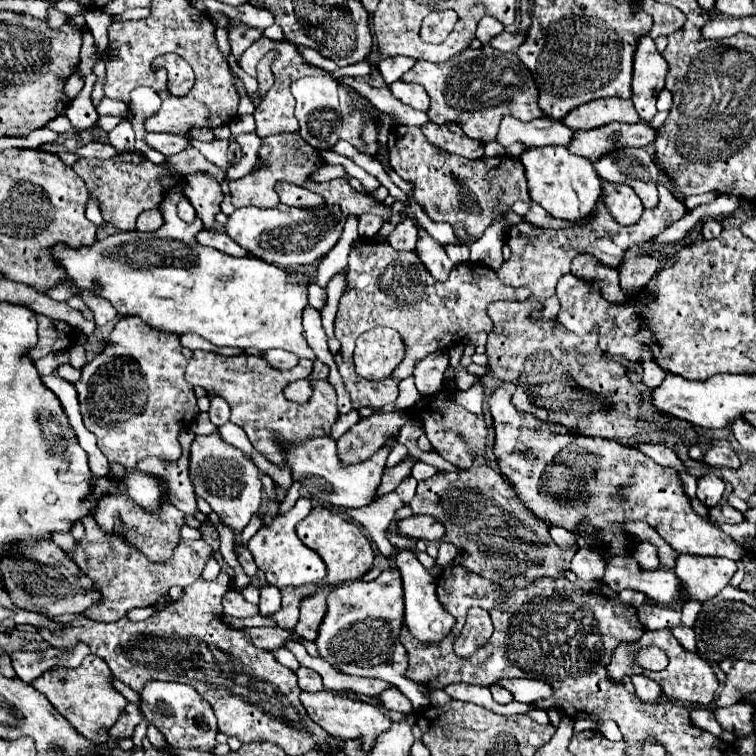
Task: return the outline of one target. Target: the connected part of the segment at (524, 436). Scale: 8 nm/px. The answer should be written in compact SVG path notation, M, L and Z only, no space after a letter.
M499 383L489 397L495 427L493 453L501 475L515 487L523 505L531 507L543 523L577 533L581 519L587 519L595 527L595 543L591 547L601 551L603 559L631 555L633 537L623 529L629 521L649 523L677 555L727 557L735 561L743 557L743 545L693 511L675 469L657 465L635 447L601 437L571 435L557 423L543 423L513 407L513 393L513 383Z

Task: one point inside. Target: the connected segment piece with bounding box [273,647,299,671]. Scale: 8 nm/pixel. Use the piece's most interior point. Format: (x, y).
(286, 658)

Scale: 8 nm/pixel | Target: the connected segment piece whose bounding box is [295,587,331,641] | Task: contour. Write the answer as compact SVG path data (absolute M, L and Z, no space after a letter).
M323 587L319 589L315 595L303 599L303 603L299 605L299 623L295 625L295 633L307 641L315 641L317 637L317 629L319 629L319 623L323 621L323 615L325 615L325 597L329 593L331 587Z

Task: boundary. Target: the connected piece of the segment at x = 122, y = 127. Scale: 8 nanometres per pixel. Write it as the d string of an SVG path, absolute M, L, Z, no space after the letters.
M123 117L121 123L113 131L109 131L107 139L119 153L135 151L135 133L133 133L133 127L131 127L131 119Z

